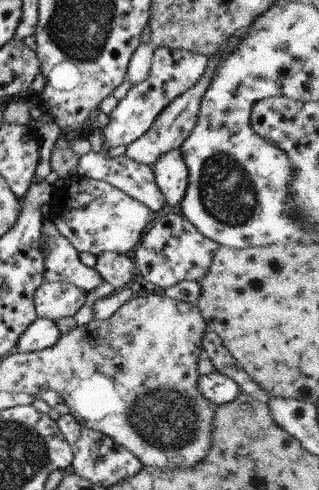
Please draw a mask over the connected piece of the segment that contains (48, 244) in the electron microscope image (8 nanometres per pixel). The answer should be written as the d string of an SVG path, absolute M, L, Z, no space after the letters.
M49 218L43 219L41 235L40 250L45 282L70 283L86 293L103 282L95 268L86 267L81 263L78 253L55 229Z

